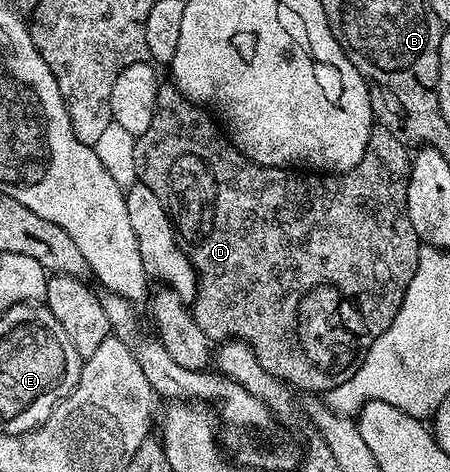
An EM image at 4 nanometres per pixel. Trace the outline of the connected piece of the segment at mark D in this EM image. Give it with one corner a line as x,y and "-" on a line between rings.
171,81
161,82
156,89
156,108
154,109
154,118
150,121
150,126
146,129
146,133
135,136
136,144
134,145
134,165
136,166
136,178
139,182
146,185
146,189
150,189
150,193
154,193
154,197
158,197
158,201
168,211
168,218
172,221
172,226
178,232
178,238
186,248
188,260
192,263
192,268
196,271
196,298
190,304
190,310
194,321
198,325
198,329
202,329
202,333
206,333
206,337
213,341
227,341
230,339
241,339
246,345
250,345
250,349
258,357
258,361
262,365
262,369
266,369
271,375
275,376
289,388
297,387
300,391
322,391
329,393
336,386
342,385
343,382
349,381
354,373
360,367
360,360
364,358
364,354
370,349
370,345
377,339
385,329
394,321
394,317
398,313
398,309
404,300
406,289
410,285
410,281
414,277
414,273
418,269
418,261
420,260
421,241
418,233
414,233
414,225
410,225
410,213
408,212
408,182
410,181
410,173
412,172
412,155
406,146
405,140
399,134
396,135
388,127
373,126
370,133
370,141
366,145
366,153
362,157
362,161
354,169
343,173
301,173
296,169
286,167
263,167
260,163
255,163
252,159
245,157
239,149
234,146
226,138
225,132
218,126
217,120
207,115
203,106
191,103
189,99
176,88
176,84

